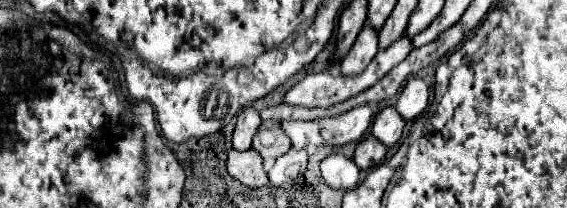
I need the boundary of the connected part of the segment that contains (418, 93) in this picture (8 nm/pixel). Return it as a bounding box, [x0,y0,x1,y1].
[393,78,429,122]

